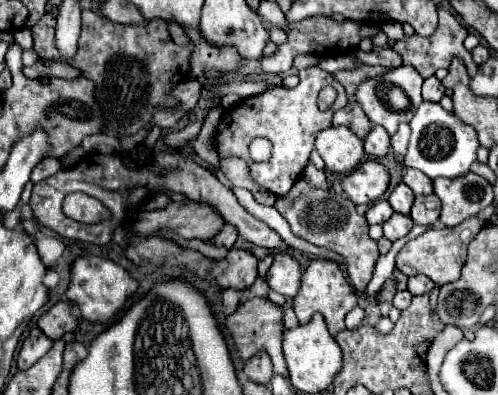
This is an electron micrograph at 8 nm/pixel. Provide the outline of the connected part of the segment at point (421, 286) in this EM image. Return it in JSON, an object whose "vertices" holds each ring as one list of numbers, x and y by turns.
{"vertices":[[416,274,416,276,408,278,408,292,412,292,414,296,416,294,430,294,430,290,434,286,436,284,428,276,424,276,424,274]]}

